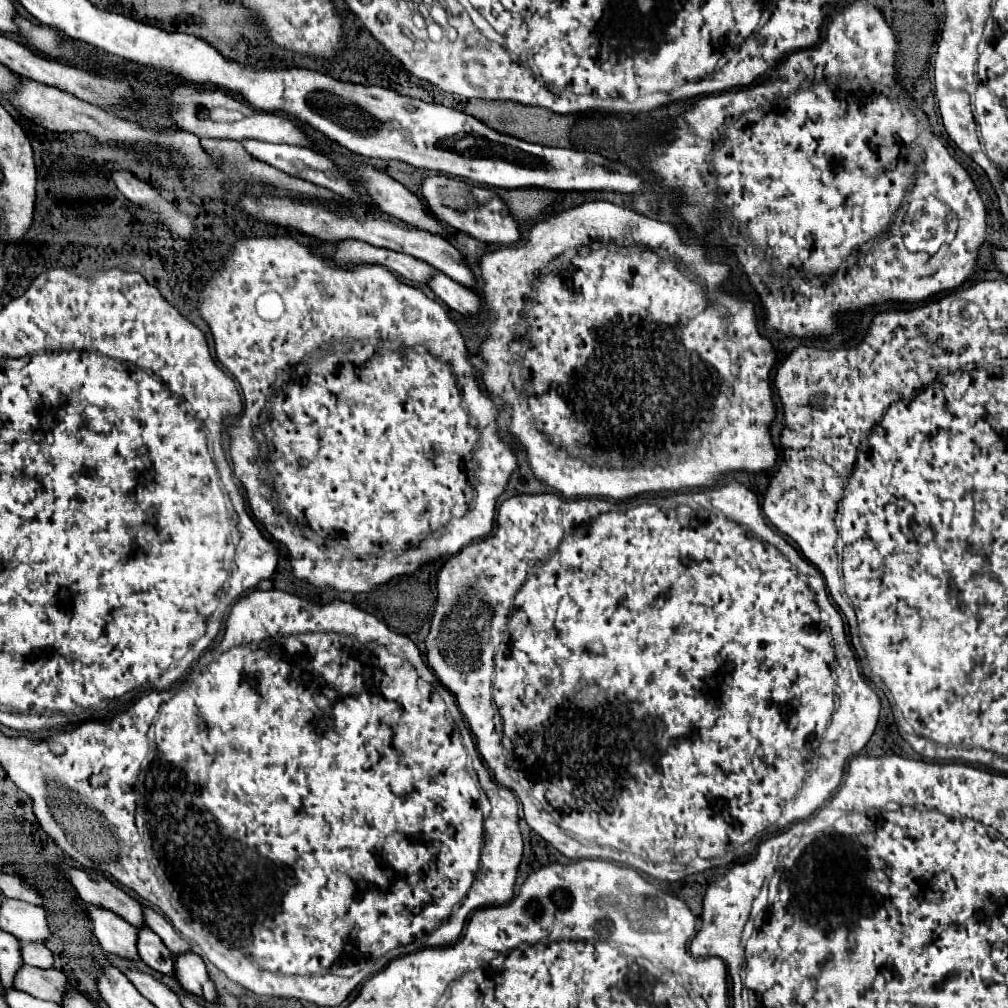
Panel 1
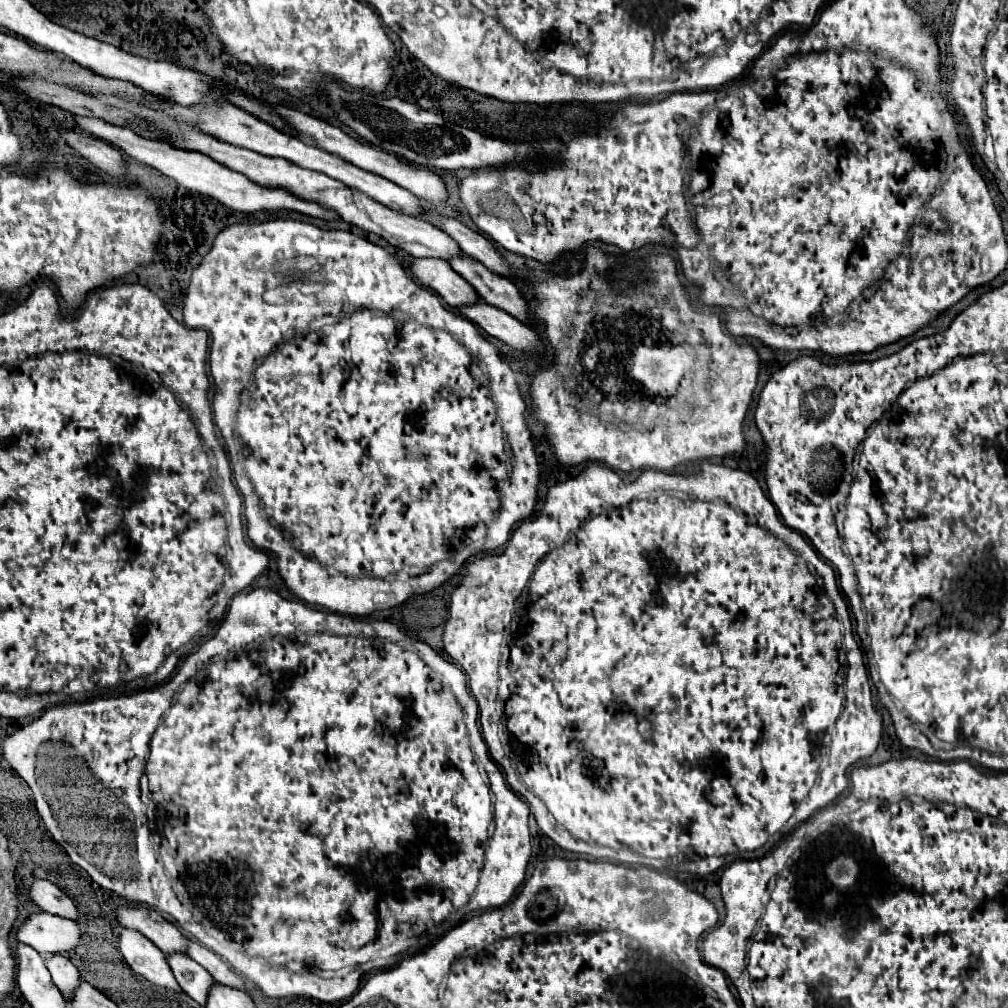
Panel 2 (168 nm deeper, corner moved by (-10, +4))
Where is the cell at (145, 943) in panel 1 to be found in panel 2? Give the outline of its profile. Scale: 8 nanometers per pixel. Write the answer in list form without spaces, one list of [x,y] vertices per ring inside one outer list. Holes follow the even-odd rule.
[[[187,954],[167,956],[167,962],[169,962],[169,966],[175,974],[175,980],[183,988],[183,992],[189,994],[197,1004],[205,1006],[207,1004],[207,994],[213,986],[211,974],[203,966],[195,964]]]

